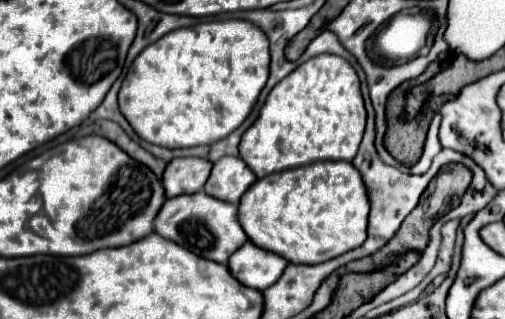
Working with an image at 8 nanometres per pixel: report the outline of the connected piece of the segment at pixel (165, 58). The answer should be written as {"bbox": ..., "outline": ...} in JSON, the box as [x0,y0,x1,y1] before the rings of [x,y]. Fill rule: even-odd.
{"bbox":[118,20,270,148],"outline":[[[216,20],[202,22],[190,28],[178,28],[166,38],[146,46],[134,60],[128,76],[122,82],[118,104],[136,134],[164,148],[188,148],[214,144],[234,132],[250,114],[266,80],[268,80],[270,52],[266,34],[246,20]]]}

